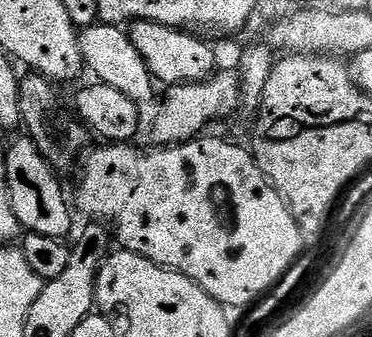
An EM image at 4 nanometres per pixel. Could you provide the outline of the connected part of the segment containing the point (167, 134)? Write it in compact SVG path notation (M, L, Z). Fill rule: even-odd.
M215 72L205 81L188 83L187 85L172 85L165 90L166 98L154 117L154 137L159 146L173 147L184 141L193 141L199 135L205 134L213 121L221 117L230 117L239 112L242 103L242 82L239 74Z

